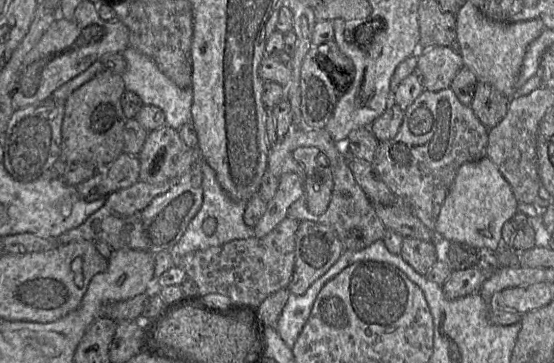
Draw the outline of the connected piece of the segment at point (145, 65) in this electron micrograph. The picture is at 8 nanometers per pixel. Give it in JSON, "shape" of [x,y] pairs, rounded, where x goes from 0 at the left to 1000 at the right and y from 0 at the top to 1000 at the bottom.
{"shape":[[[229,129],[218,149],[227,168],[227,190],[218,204],[227,248],[247,259],[258,287],[289,298],[296,309],[300,347],[321,361],[334,339],[345,336],[347,240],[323,242],[287,193],[273,160],[236,129]]]}

